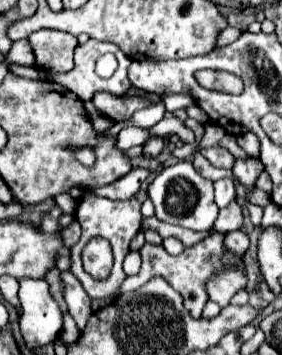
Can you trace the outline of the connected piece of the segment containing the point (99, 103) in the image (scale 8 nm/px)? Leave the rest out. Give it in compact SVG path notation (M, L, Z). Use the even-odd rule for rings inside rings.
M100 91L100 93L94 93L92 101L94 101L94 105L98 107L98 111L100 111L104 117L112 119L114 123L128 121L128 119L132 117L134 111L154 105L154 101L150 99L148 93L144 93L144 95L116 97L116 95L112 95L112 93L104 93L104 91Z

